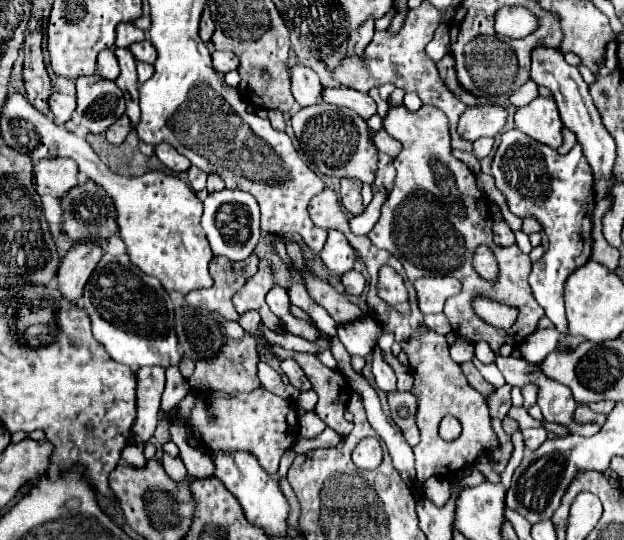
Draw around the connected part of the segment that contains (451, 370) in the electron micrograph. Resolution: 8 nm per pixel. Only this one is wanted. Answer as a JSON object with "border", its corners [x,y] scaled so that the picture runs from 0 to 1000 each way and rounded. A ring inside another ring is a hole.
{"border":[[[519,350],[513,354],[506,365],[500,365],[497,380],[494,380],[494,391],[497,391],[497,406],[516,420],[516,424],[542,424],[551,431],[551,439],[561,446],[561,454],[574,465],[574,472],[583,480],[587,487],[587,498],[593,506],[593,539],[590,539],[590,565],[593,569],[603,569],[603,580],[609,583],[609,602],[612,609],[631,609],[631,598],[657,598],[657,620],[644,631],[654,661],[657,661],[657,687],[660,687],[660,698],[663,698],[663,717],[660,724],[670,731],[670,769],[667,769],[667,783],[673,791],[673,820],[663,831],[663,843],[667,843],[667,883],[670,891],[683,891],[689,883],[715,883],[715,880],[724,880],[731,876],[734,869],[744,869],[747,861],[756,861],[766,846],[769,835],[785,835],[792,828],[798,828],[798,817],[795,817],[795,806],[785,791],[785,769],[782,769],[782,754],[779,754],[779,739],[772,735],[772,728],[766,728],[763,720],[756,720],[750,713],[750,706],[744,702],[744,691],[737,687],[734,672],[728,672],[721,665],[721,654],[718,654],[718,635],[715,635],[715,624],[712,620],[702,620],[696,617],[692,609],[686,609],[679,602],[679,583],[673,580],[670,565],[667,565],[667,539],[657,520],[654,520],[644,491],[638,480],[631,480],[628,472],[622,472],[622,465],[612,465],[612,461],[603,461],[596,457],[593,443],[583,443],[583,439],[571,439],[558,428],[558,406],[554,398],[548,394],[548,383],[542,376],[542,365],[532,350]],[[615,491],[625,491],[631,494],[647,517],[647,524],[654,537],[654,550],[657,550],[657,580],[647,583],[641,576],[635,576],[631,569],[625,569],[619,557],[612,557],[606,550],[606,539],[603,539],[603,524],[606,524],[606,502],[615,494]],[[712,769],[728,769],[737,783],[740,783],[740,806],[734,813],[728,813],[724,820],[715,820],[705,813],[702,806],[702,787],[708,780]]]}

